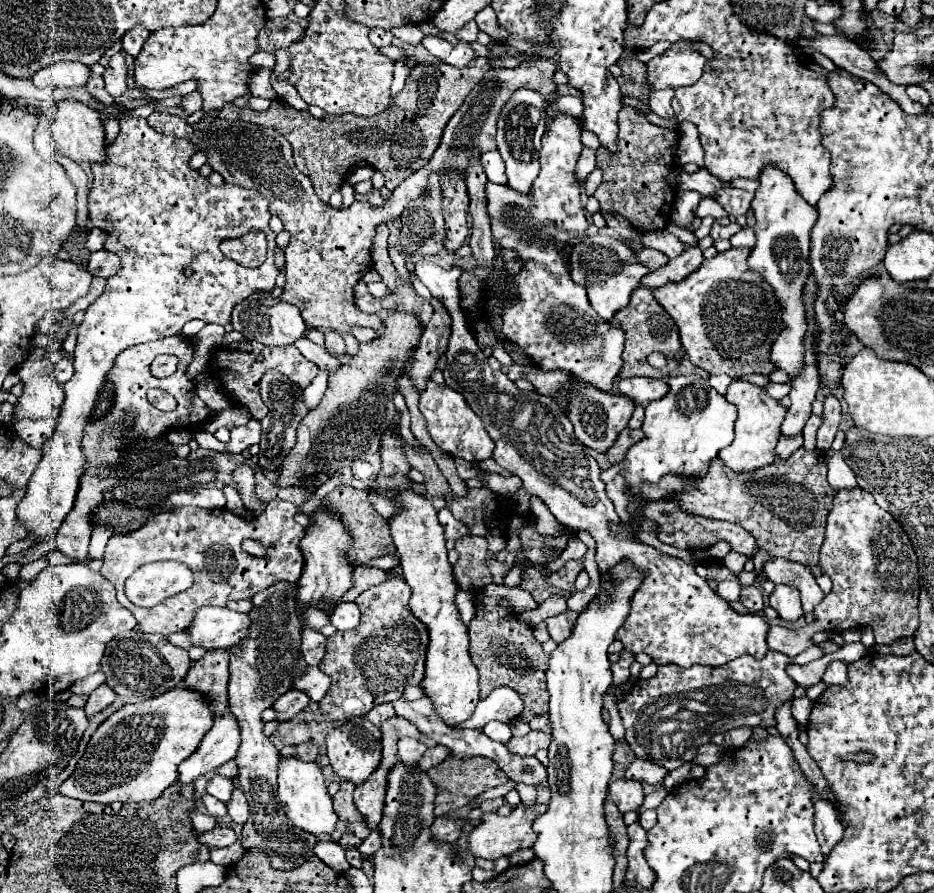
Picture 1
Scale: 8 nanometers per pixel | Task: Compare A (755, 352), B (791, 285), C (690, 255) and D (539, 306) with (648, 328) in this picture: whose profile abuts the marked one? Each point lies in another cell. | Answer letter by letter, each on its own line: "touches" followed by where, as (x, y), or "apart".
A: touches (669, 316)
B: apart
C: touches (647, 286)
D: touches (623, 347)

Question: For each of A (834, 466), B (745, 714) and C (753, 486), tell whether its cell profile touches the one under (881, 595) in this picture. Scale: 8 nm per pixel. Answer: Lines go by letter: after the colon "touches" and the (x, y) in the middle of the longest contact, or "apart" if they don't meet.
A: touches (847, 489)
B: touches (779, 651)
C: touches (824, 533)

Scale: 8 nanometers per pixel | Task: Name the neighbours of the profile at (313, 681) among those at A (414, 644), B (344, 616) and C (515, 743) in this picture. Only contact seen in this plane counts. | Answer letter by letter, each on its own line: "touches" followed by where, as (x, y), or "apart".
A: touches (330, 681)
B: apart
C: apart

